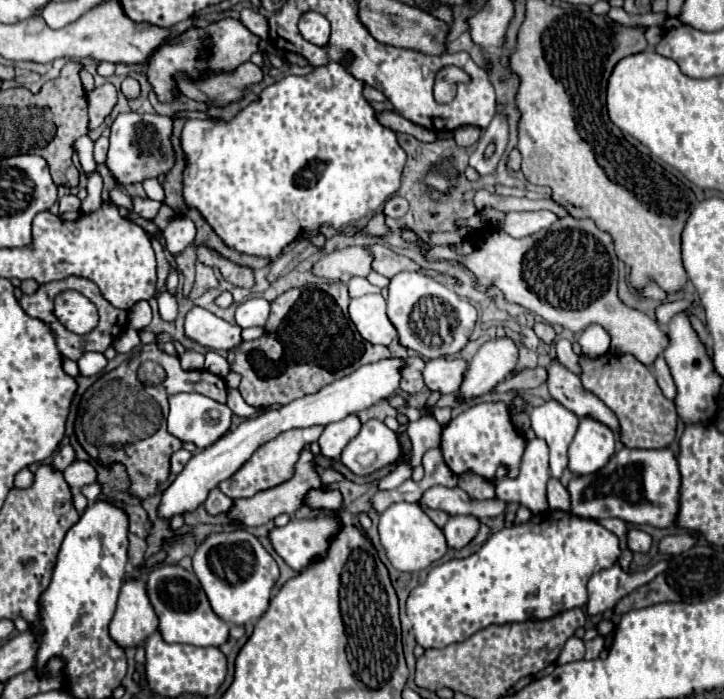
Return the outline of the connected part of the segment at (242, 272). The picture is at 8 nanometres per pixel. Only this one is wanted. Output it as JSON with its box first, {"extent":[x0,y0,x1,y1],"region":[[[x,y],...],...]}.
{"extent":[212,251,254,287],"region":[[[212,251],[212,267],[216,267],[230,283],[238,287],[252,287],[254,285],[254,271],[248,267],[238,267],[230,261],[226,261],[222,255]]]}

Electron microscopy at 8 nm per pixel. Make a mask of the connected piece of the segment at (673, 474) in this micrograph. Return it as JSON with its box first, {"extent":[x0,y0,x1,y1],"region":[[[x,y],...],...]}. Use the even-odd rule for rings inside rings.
{"extent":[568,447,680,527],"region":[[[624,447],[616,453],[604,469],[596,475],[584,475],[584,479],[574,477],[568,483],[570,495],[570,513],[582,519],[602,519],[602,517],[618,517],[626,523],[634,525],[654,525],[654,527],[672,527],[676,521],[676,499],[680,497],[680,471],[676,463],[676,455],[670,449],[628,449]]]}

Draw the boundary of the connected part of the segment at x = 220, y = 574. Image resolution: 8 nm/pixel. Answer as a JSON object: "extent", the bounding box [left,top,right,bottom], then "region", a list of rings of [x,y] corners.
{"extent":[192,529,280,625],"region":[[[246,529],[208,535],[206,541],[196,549],[192,567],[210,599],[214,613],[230,625],[244,625],[248,621],[260,619],[270,605],[272,587],[280,577],[280,569],[274,557],[264,549],[258,537]]]}

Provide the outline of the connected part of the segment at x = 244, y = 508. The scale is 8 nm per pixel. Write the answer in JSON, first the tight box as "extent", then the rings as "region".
{"extent":[228,449,322,527],"region":[[[304,449],[296,463],[296,475],[288,483],[282,483],[280,487],[272,487],[272,491],[260,491],[252,499],[236,499],[234,507],[228,515],[234,521],[244,523],[244,527],[258,527],[258,525],[272,521],[276,515],[282,515],[282,513],[294,515],[304,505],[304,497],[310,489],[322,489],[322,481],[320,481],[320,475],[316,473],[316,463],[314,463],[312,451]]]}

